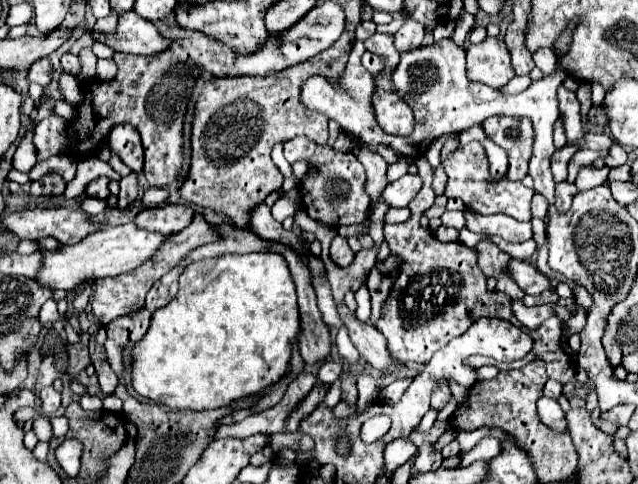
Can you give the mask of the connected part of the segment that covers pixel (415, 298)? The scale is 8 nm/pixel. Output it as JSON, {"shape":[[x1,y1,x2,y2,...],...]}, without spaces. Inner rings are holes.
{"shape":[[414,157,414,163,418,168,418,175,422,178,422,189,420,193,410,201,410,211,412,217,406,223,400,225,384,225,384,237,390,245,390,251,402,257,402,265,400,265,400,275,396,279,396,283,390,289,388,299,382,305,382,317,376,323,376,329,386,337,388,349,392,353,392,357,400,363,422,363,426,365,432,355,442,349,444,345,450,343,450,339,466,333,466,329,482,319,482,317,498,317,498,319,506,319,510,323,516,323,512,311,510,311,510,297,498,291,488,291,486,289,486,275,478,269,476,265,476,251,462,245,462,243,440,243,436,237,430,235,428,229,420,227,420,217,422,213,434,205,436,193,432,189,432,181,434,177,434,167,428,165,428,161,424,157]]}

